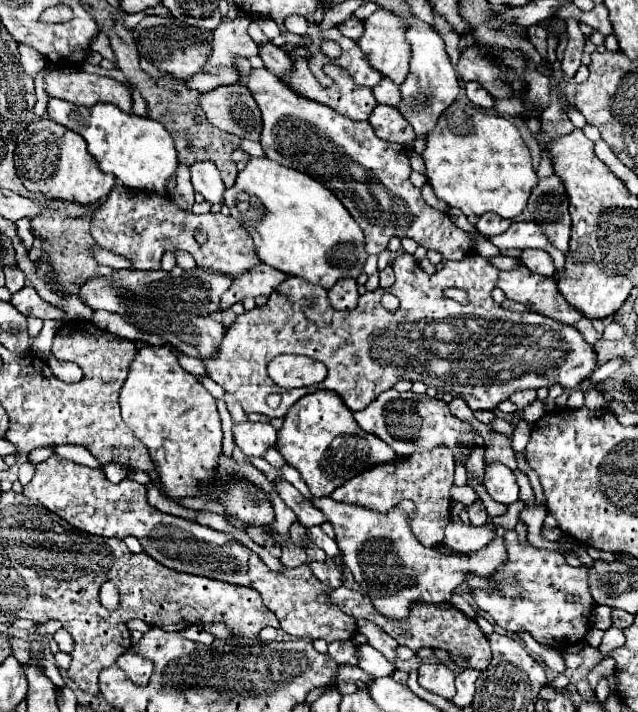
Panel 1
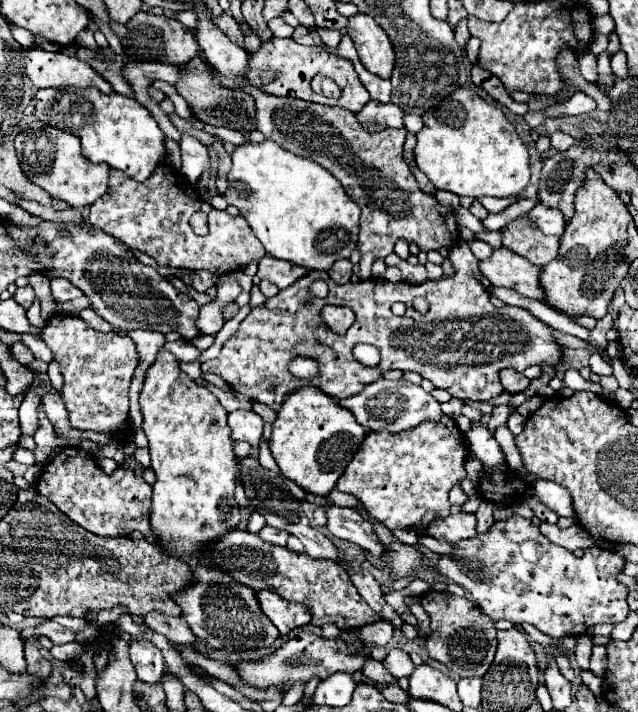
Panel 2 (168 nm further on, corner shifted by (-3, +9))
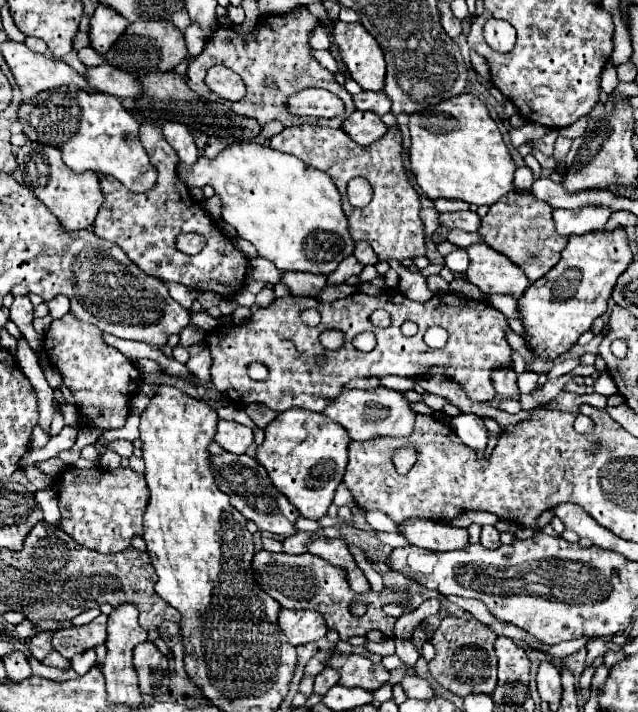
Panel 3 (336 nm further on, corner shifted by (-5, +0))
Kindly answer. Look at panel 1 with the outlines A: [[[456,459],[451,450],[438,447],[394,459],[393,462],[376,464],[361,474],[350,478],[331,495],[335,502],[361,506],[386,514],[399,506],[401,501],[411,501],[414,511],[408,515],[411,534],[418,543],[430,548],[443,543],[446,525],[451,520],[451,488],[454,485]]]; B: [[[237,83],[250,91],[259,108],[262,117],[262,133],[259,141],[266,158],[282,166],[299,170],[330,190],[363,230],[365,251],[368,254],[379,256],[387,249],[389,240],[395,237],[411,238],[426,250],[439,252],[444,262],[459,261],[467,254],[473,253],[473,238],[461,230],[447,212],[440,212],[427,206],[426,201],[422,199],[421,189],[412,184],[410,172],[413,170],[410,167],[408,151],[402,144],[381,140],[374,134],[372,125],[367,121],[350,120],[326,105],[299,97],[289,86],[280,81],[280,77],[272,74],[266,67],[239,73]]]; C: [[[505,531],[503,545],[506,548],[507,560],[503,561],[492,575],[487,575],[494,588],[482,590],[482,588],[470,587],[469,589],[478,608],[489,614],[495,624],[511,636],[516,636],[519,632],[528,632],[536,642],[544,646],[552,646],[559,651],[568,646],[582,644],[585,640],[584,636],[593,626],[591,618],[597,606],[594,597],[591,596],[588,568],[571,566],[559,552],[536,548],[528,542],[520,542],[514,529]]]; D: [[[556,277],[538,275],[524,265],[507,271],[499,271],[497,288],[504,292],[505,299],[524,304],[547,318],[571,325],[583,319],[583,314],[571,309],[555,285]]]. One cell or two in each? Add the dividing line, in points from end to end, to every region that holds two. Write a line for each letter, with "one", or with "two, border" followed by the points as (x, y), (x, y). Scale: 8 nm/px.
A: one
B: one
C: one
D: one

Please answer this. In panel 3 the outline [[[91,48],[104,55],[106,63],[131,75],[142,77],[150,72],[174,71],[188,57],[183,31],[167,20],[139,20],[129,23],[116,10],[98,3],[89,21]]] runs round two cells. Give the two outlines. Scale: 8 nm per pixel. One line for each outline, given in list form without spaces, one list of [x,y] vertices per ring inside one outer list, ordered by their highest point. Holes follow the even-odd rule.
[[[98,3],[89,21],[88,36],[91,48],[105,55],[114,46],[115,41],[124,34],[129,24],[129,21],[116,10]]]
[[[139,20],[130,23],[124,34],[104,55],[106,63],[131,75],[142,77],[150,72],[174,71],[188,57],[188,48],[183,31],[167,20]]]

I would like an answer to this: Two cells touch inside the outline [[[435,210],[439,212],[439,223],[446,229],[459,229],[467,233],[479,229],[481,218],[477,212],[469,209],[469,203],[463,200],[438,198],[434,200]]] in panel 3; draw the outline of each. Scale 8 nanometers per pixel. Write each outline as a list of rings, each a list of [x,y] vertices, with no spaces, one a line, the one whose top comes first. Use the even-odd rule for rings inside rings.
[[[438,198],[434,200],[434,203],[434,208],[439,213],[467,211],[470,206],[468,202],[463,202],[463,200],[454,200],[447,198]]]
[[[470,209],[440,213],[438,219],[439,223],[446,229],[459,229],[467,233],[476,232],[482,220],[477,212],[472,212]]]

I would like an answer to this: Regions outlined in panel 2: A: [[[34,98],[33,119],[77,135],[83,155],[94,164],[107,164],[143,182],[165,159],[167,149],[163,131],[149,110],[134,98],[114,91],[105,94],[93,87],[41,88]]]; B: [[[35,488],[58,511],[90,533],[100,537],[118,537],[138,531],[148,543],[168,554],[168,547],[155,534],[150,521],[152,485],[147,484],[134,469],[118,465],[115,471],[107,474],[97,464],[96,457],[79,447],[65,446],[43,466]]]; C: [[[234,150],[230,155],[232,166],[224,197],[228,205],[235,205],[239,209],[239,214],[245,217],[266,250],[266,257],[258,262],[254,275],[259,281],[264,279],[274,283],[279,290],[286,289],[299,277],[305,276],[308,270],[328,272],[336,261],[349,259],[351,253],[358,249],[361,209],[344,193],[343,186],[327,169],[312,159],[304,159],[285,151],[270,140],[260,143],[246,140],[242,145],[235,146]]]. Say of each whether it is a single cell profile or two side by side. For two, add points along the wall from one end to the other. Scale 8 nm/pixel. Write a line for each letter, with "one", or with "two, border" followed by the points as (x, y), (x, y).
A: one
B: one
C: two, border (266, 255), (289, 260), (307, 270)

